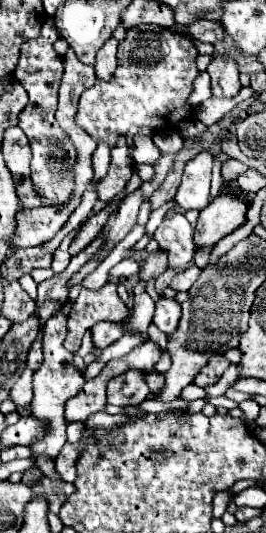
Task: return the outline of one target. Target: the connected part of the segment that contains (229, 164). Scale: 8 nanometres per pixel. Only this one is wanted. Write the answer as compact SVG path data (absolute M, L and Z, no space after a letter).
M228 159L221 168L222 187L231 185L233 179L237 178L240 174L247 171L249 167L242 162L235 159Z

